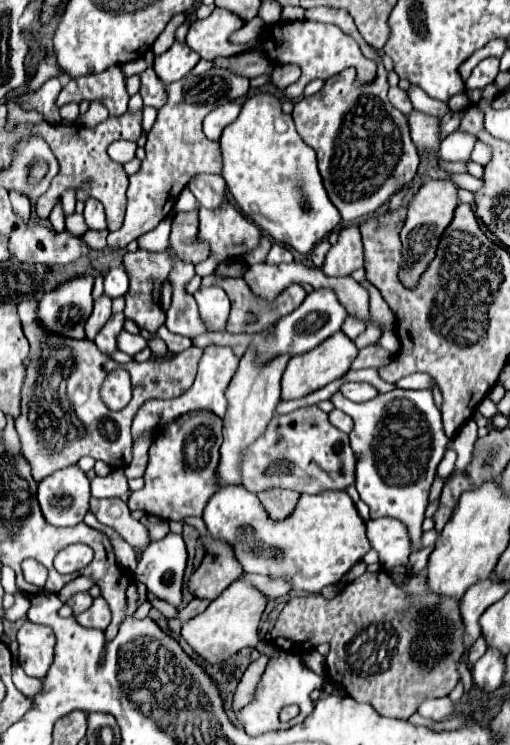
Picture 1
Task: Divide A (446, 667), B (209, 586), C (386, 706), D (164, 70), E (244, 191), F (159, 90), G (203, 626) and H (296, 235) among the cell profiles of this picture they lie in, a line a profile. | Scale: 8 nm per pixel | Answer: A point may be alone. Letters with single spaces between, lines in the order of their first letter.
A C
B
D
E H
F
G

